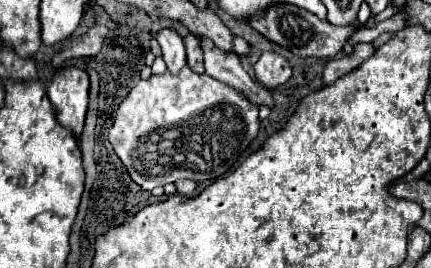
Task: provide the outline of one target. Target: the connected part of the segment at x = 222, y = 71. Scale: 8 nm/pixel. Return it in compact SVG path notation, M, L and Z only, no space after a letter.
M201 37L201 45L203 45L203 57L205 57L205 73L239 89L255 105L265 103L265 105L273 107L273 99L271 99L269 89L257 85L247 75L247 71L241 67L241 59L237 53L219 51L215 47L215 43L211 43L211 39L207 39L207 37Z

